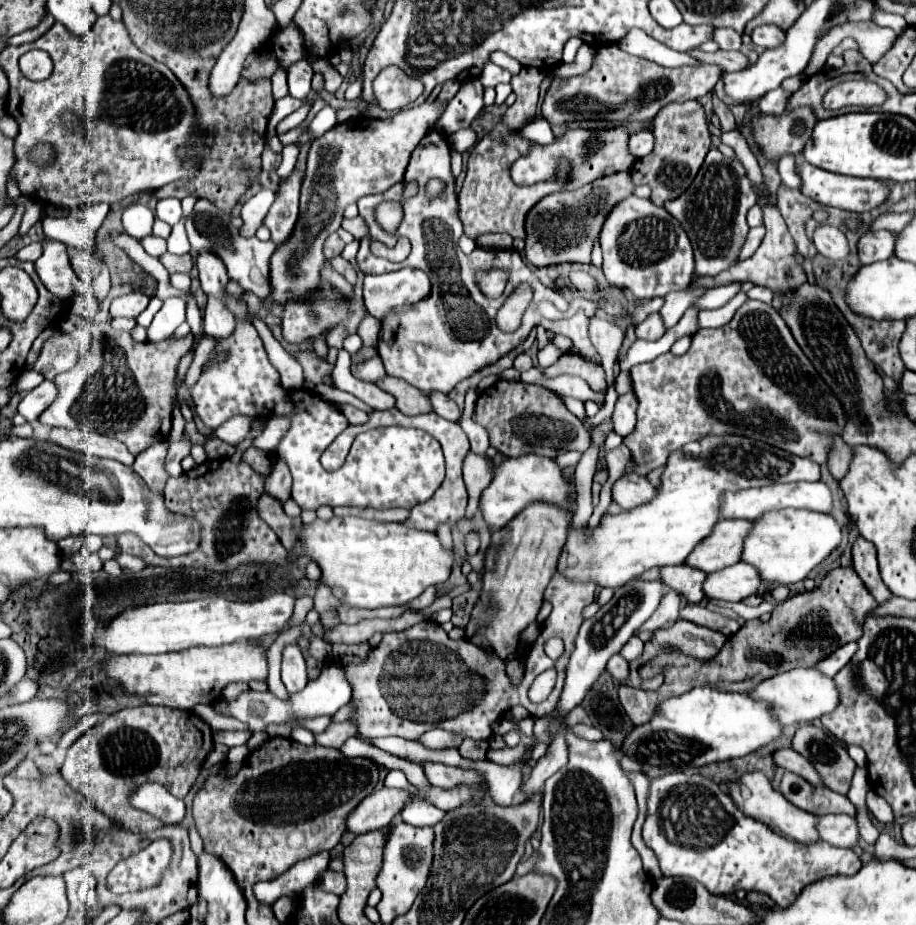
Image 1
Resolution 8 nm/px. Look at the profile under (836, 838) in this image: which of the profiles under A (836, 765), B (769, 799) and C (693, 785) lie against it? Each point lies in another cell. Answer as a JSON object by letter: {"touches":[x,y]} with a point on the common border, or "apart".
{"A":"apart","B":{"touches":[818,829]},"C":{"touches":[836,846]}}

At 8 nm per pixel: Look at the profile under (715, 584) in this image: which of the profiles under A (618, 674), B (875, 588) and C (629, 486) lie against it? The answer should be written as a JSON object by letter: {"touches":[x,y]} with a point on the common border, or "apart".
{"A":"apart","B":"apart","C":"apart"}

